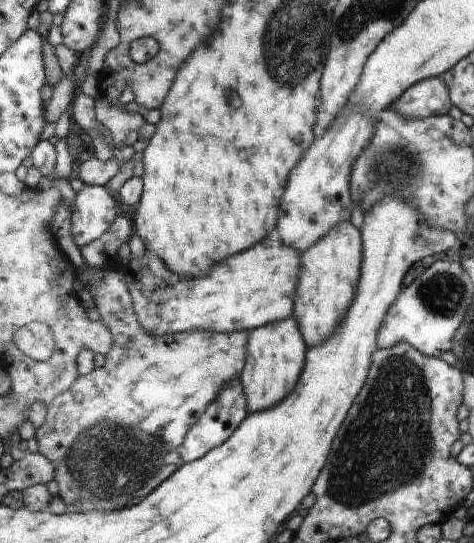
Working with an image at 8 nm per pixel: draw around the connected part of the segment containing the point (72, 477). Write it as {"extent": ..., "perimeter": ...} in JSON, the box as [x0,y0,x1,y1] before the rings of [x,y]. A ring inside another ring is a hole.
{"extent":[37,202,249,513],"perimeter":[[[68,202],[61,204],[52,228],[61,251],[78,269],[88,274],[87,284],[96,297],[96,316],[111,330],[114,344],[106,355],[104,367],[95,368],[90,374],[82,376],[71,391],[61,394],[49,406],[46,421],[39,428],[37,438],[40,452],[55,464],[59,495],[65,500],[68,513],[117,511],[129,506],[135,498],[145,500],[180,470],[183,464],[180,447],[186,442],[192,427],[197,425],[225,388],[243,374],[249,331],[228,334],[195,330],[163,337],[150,336],[136,316],[134,299],[125,280],[125,269],[118,263],[94,271],[87,267],[82,249],[73,237],[72,207]]]}

